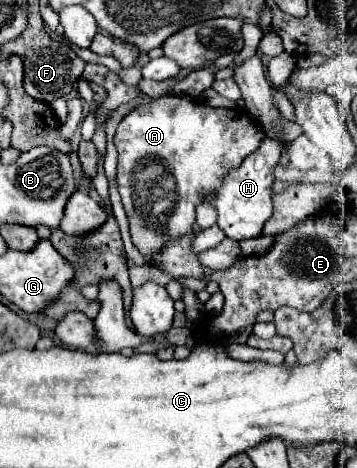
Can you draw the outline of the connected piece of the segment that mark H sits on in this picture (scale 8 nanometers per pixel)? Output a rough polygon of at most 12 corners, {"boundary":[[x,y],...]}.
{"boundary":[[266,137],[216,191],[202,193],[232,241],[272,215],[282,145]]}

